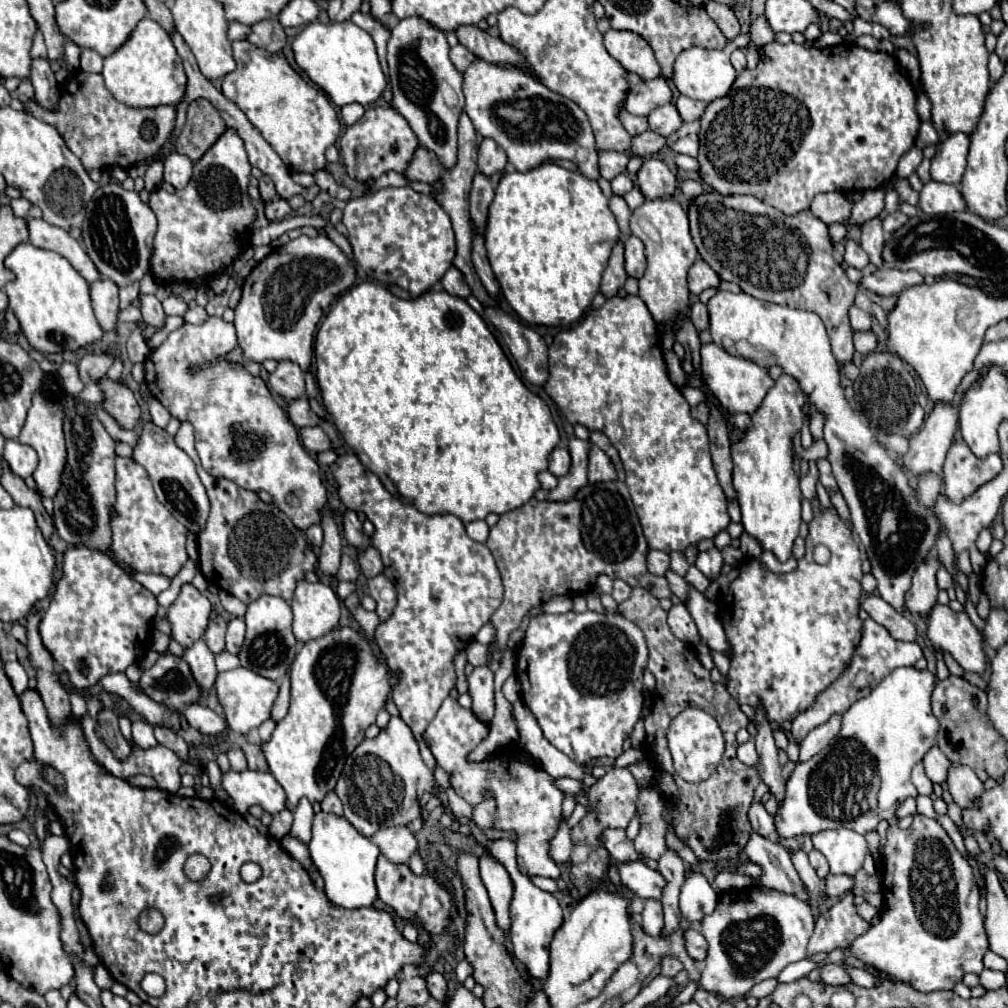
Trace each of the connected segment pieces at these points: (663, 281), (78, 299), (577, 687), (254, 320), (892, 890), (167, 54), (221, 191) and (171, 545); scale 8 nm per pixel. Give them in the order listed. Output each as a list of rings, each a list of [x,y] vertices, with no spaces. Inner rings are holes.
[[[674,196],[656,198],[656,200],[646,198],[646,202],[632,212],[630,230],[634,236],[638,236],[644,242],[646,258],[648,258],[648,268],[644,276],[638,280],[640,298],[654,316],[660,332],[664,332],[662,324],[668,324],[674,330],[672,312],[676,312],[676,308],[688,308],[690,292],[686,284],[686,274],[698,256],[698,250],[694,246],[688,228],[688,214],[682,210],[682,206]]]
[[[22,242],[6,256],[4,266],[16,276],[4,286],[4,292],[30,346],[44,354],[54,354],[72,352],[102,338],[102,328],[90,304],[88,282],[64,256]]]
[[[566,612],[540,614],[530,620],[526,636],[516,652],[516,672],[522,686],[522,700],[536,716],[544,738],[564,752],[578,766],[590,764],[596,758],[622,754],[622,744],[640,718],[642,706],[642,672],[646,668],[648,648],[642,630],[620,616],[598,612]]]
[[[326,234],[316,238],[298,236],[272,252],[254,268],[242,286],[242,298],[234,308],[238,346],[244,358],[262,364],[264,360],[290,360],[304,372],[310,370],[314,332],[332,300],[356,280],[356,260],[348,258]]]
[[[920,814],[914,816],[906,832],[890,826],[882,858],[886,910],[876,926],[852,942],[852,954],[868,966],[908,982],[918,992],[952,990],[964,974],[980,974],[984,970],[982,956],[988,950],[978,910],[980,888],[970,864],[956,850],[946,830]]]
[[[148,16],[136,24],[128,40],[114,54],[104,58],[102,76],[112,96],[134,108],[156,108],[160,104],[174,106],[186,90],[186,72],[170,34]]]
[[[228,128],[224,136],[194,162],[194,174],[184,190],[166,192],[164,188],[156,188],[150,194],[148,206],[158,218],[150,272],[160,286],[174,282],[194,284],[198,278],[214,278],[242,252],[244,238],[256,220],[256,208],[248,196],[250,170],[244,142]]]
[[[116,458],[116,492],[116,516],[112,518],[114,558],[138,572],[174,578],[188,560],[184,548],[188,530],[156,500],[150,476],[138,462],[130,458]]]

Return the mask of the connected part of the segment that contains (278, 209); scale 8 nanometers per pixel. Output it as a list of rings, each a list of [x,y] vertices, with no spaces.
[[[278,198],[273,202],[267,203],[264,208],[265,216],[270,221],[282,220],[288,212],[291,212],[292,209],[287,200]]]

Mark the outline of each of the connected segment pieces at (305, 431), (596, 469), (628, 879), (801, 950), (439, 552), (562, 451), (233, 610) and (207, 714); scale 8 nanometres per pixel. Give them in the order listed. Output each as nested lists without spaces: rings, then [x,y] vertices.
[[[316,426],[316,428],[302,428],[302,430],[300,430],[300,440],[302,440],[304,448],[306,448],[308,452],[312,452],[312,454],[330,450],[330,440],[328,440],[328,436],[322,432],[320,426]]]
[[[592,444],[588,452],[588,482],[596,484],[596,482],[612,482],[612,480],[616,480],[614,464],[596,444]]]
[[[614,862],[618,876],[630,892],[638,894],[640,898],[654,898],[660,900],[662,888],[664,888],[664,878],[660,876],[658,870],[650,870],[646,864],[640,862]]]
[[[744,888],[720,896],[716,910],[702,918],[700,932],[708,940],[708,956],[700,986],[724,998],[742,998],[754,984],[778,978],[792,962],[806,958],[814,916],[806,902],[778,890]]]
[[[354,454],[338,456],[336,464],[332,464],[330,468],[340,486],[338,494],[344,506],[350,510],[362,510],[374,524],[376,534],[372,536],[372,546],[378,548],[382,554],[384,574],[396,582],[398,606],[394,614],[376,628],[376,644],[384,654],[386,662],[390,664],[390,668],[396,668],[396,672],[400,672],[400,684],[396,684],[396,688],[392,690],[392,700],[400,710],[400,718],[412,728],[420,744],[422,760],[428,764],[428,768],[434,768],[436,760],[426,748],[422,734],[428,722],[436,716],[444,698],[456,686],[456,672],[452,664],[454,656],[466,648],[468,640],[474,638],[474,634],[490,620],[492,612],[496,612],[496,608],[500,606],[504,592],[500,572],[486,544],[478,542],[476,552],[476,542],[466,534],[464,524],[458,516],[454,514],[426,516],[416,508],[402,504],[382,486],[378,476],[370,472]]]
[[[562,446],[554,448],[552,454],[550,454],[550,458],[548,458],[548,462],[550,462],[550,468],[548,470],[556,478],[564,476],[570,470],[570,452],[568,452],[568,448],[562,448]]]
[[[220,590],[220,592],[218,592],[218,596],[220,596],[220,604],[222,604],[222,606],[232,614],[232,616],[242,618],[242,616],[246,614],[246,604],[244,604],[244,602],[240,602],[236,596],[232,596],[232,594],[224,592],[224,590]]]
[[[190,704],[184,710],[184,718],[192,728],[196,728],[204,736],[220,736],[228,732],[228,724],[224,716],[218,716],[216,712],[212,712],[208,706],[202,704]]]

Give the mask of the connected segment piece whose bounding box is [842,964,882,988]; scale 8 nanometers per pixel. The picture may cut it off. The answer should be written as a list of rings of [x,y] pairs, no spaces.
[[[842,964],[846,970],[848,970],[848,974],[852,976],[852,982],[856,984],[856,986],[862,986],[862,988],[876,988],[876,986],[880,986],[882,982],[876,978],[876,976],[872,976],[868,970],[858,970],[858,968],[848,968],[846,964]]]

